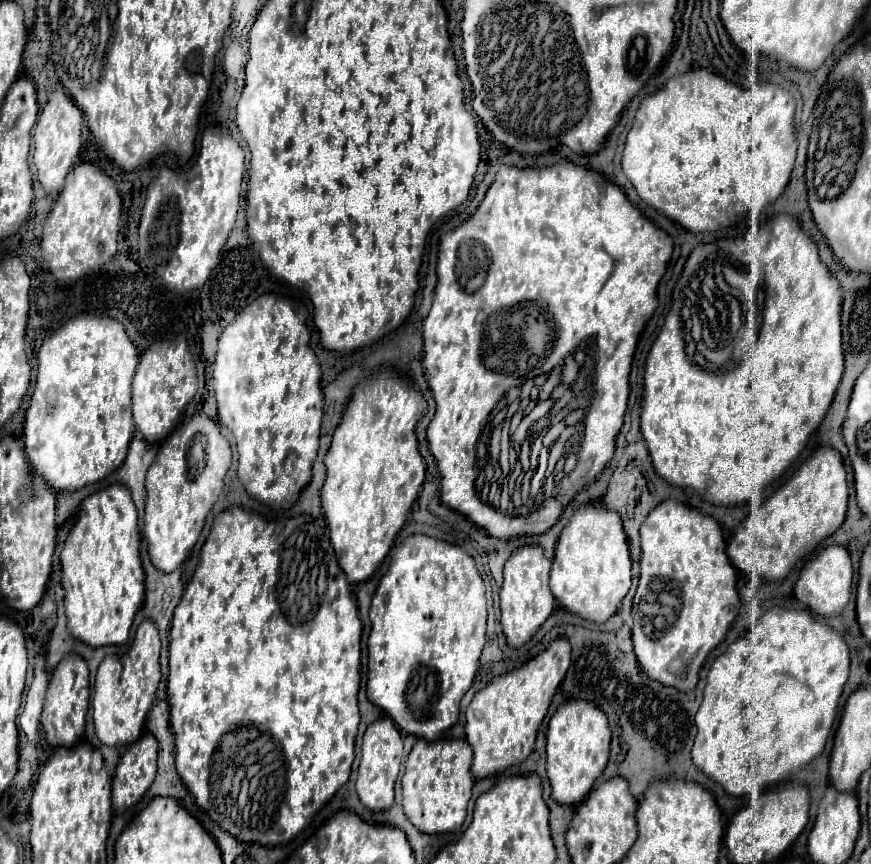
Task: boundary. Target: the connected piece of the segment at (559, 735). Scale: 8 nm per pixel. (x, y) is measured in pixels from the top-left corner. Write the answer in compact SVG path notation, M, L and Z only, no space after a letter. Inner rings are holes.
M577 699L565 701L551 717L547 729L547 775L551 781L551 797L561 805L581 803L607 765L609 745L611 729L605 713L593 707L593 703Z

